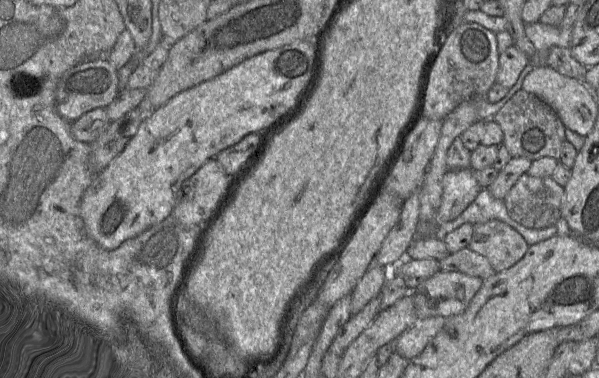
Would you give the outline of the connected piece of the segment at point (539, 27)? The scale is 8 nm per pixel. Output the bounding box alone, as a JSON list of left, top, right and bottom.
[525,22,572,66]

